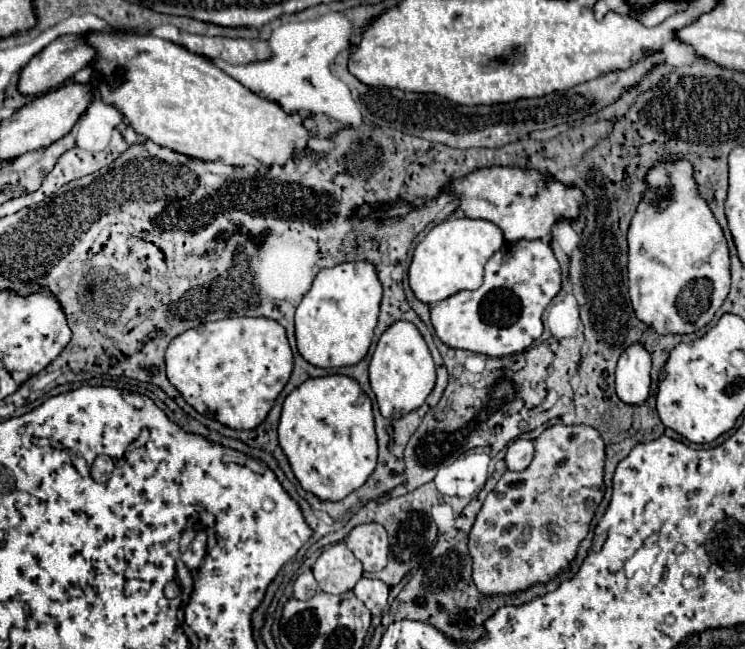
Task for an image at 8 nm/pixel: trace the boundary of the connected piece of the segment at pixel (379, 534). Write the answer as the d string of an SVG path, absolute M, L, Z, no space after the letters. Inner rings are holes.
M363 523L357 525L347 535L347 547L355 553L355 557L363 563L363 569L367 573L381 571L387 565L389 555L389 543L387 543L387 531L379 523Z

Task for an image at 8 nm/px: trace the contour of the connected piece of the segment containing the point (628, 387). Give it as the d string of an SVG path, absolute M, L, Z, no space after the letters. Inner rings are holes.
M641 345L623 351L617 361L617 395L627 405L643 405L651 387L651 357Z

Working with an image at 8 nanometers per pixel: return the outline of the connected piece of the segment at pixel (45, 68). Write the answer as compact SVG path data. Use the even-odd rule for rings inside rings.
M87 33L77 35L61 35L51 45L47 45L41 53L37 53L23 69L19 77L19 91L23 95L43 95L59 85L63 85L67 79L71 79L81 67L89 65L91 59L97 55L97 51L87 43Z

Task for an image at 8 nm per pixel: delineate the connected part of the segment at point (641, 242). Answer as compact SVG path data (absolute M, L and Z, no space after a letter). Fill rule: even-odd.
M677 161L677 163L659 163L655 169L651 169L647 173L647 181L653 185L653 187L659 187L661 191L667 191L671 193L673 197L673 203L663 209L663 211L655 211L653 207L649 207L647 203L641 203L633 221L631 221L631 229L629 229L629 297L631 297L631 305L633 305L633 311L637 315L639 321L643 321L645 325L653 327L655 333L659 335L691 335L699 329L703 329L705 325L709 325L715 317L715 313L719 311L719 307L723 305L723 301L727 299L729 295L729 249L727 249L727 241L723 237L723 231L719 227L719 223L715 221L713 213L709 211L707 203L697 195L697 187L695 187L695 181L693 181L693 169L691 169L691 163L689 161Z

